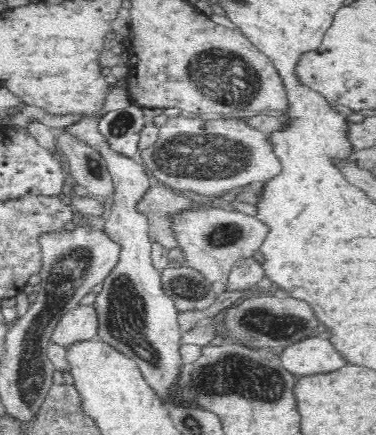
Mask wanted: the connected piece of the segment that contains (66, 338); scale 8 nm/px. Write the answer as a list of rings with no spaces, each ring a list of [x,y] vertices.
[[[81,302],[61,314],[51,339],[63,346],[77,340],[77,338],[95,337],[97,332],[98,308],[96,302],[91,302],[91,304]]]

